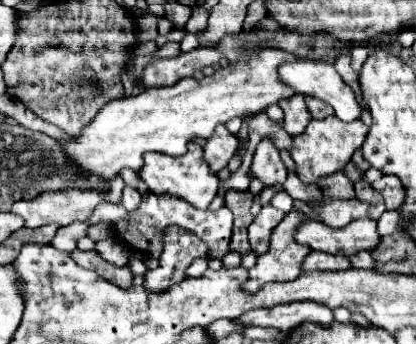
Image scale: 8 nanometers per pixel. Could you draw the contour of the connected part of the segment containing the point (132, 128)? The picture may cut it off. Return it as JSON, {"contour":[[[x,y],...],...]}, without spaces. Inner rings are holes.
{"contour":[[[261,49],[241,61],[229,63],[211,77],[185,77],[171,87],[153,87],[145,89],[141,95],[111,101],[79,137],[61,145],[83,173],[101,175],[103,179],[111,179],[125,167],[139,171],[143,153],[149,151],[183,155],[193,137],[207,139],[217,125],[227,123],[233,117],[261,113],[269,105],[277,105],[279,101],[297,95],[293,89],[287,89],[287,85],[281,85],[277,65],[281,65],[281,53],[277,49]]]}

